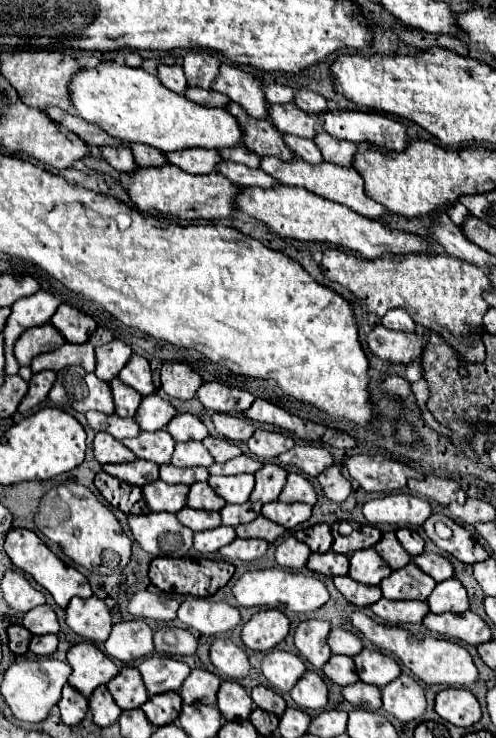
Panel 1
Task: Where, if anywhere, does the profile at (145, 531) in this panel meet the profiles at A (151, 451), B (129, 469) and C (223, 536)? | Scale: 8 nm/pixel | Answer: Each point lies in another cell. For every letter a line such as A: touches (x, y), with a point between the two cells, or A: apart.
A: apart
B: apart
C: touches (192, 541)

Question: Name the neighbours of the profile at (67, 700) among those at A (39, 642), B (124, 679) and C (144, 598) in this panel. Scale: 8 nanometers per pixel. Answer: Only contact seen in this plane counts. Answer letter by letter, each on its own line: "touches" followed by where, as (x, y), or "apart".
A: apart
B: apart
C: apart

